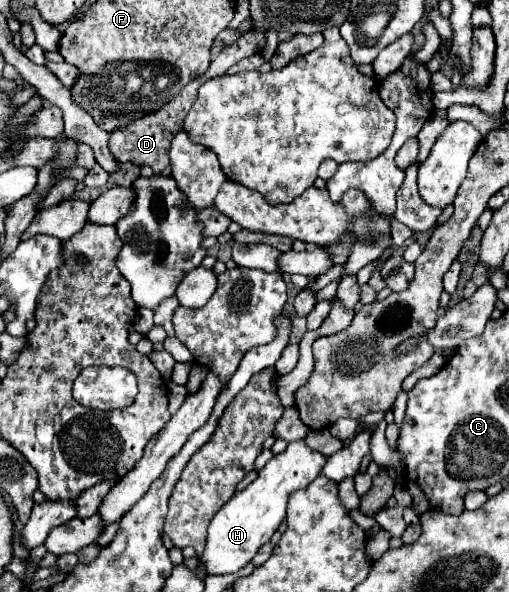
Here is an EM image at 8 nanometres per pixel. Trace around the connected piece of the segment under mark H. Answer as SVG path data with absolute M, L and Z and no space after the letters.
M304 440L290 442L282 454L276 454L260 472L258 478L248 484L242 492L236 492L212 518L208 526L208 538L204 554L198 558L198 568L206 576L222 576L240 572L278 530L286 518L286 502L290 492L306 488L316 476L320 476L326 458L304 446Z

